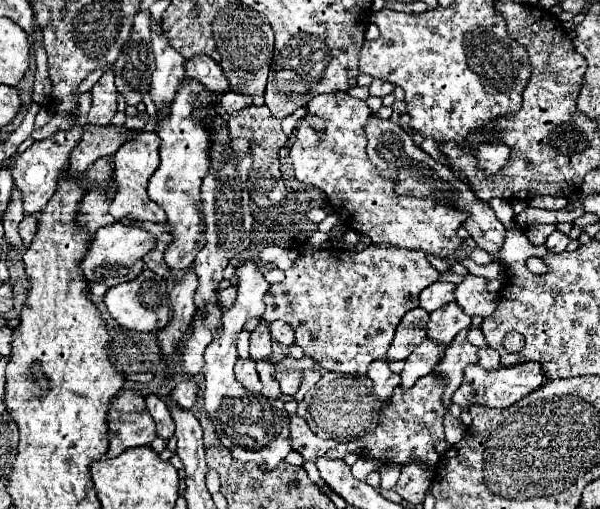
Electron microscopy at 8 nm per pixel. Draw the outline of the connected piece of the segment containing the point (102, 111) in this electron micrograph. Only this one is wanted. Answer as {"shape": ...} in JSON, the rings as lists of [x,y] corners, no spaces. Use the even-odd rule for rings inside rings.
{"shape":[[[105,72],[99,78],[99,82],[91,88],[91,94],[93,94],[93,106],[87,116],[89,124],[107,126],[117,112],[117,90],[113,84],[113,74]]]}

